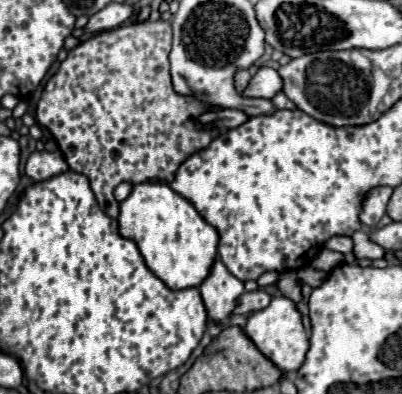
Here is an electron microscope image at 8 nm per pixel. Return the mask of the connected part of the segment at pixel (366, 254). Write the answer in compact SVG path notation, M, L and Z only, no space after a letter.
M355 231L353 235L351 235L351 239L353 239L353 243L355 243L355 255L357 255L357 259L379 259L379 257L383 257L385 255L385 251L379 247L379 245L375 245L375 243L371 243L369 241L369 237L367 237L367 233L365 231Z

